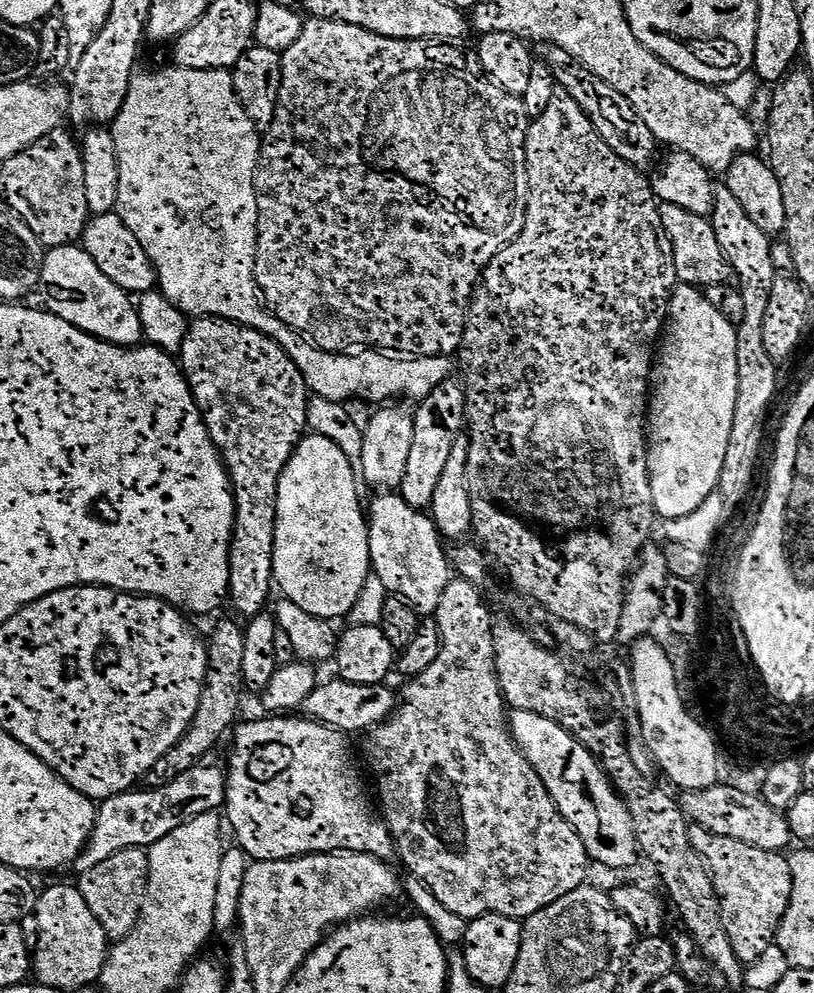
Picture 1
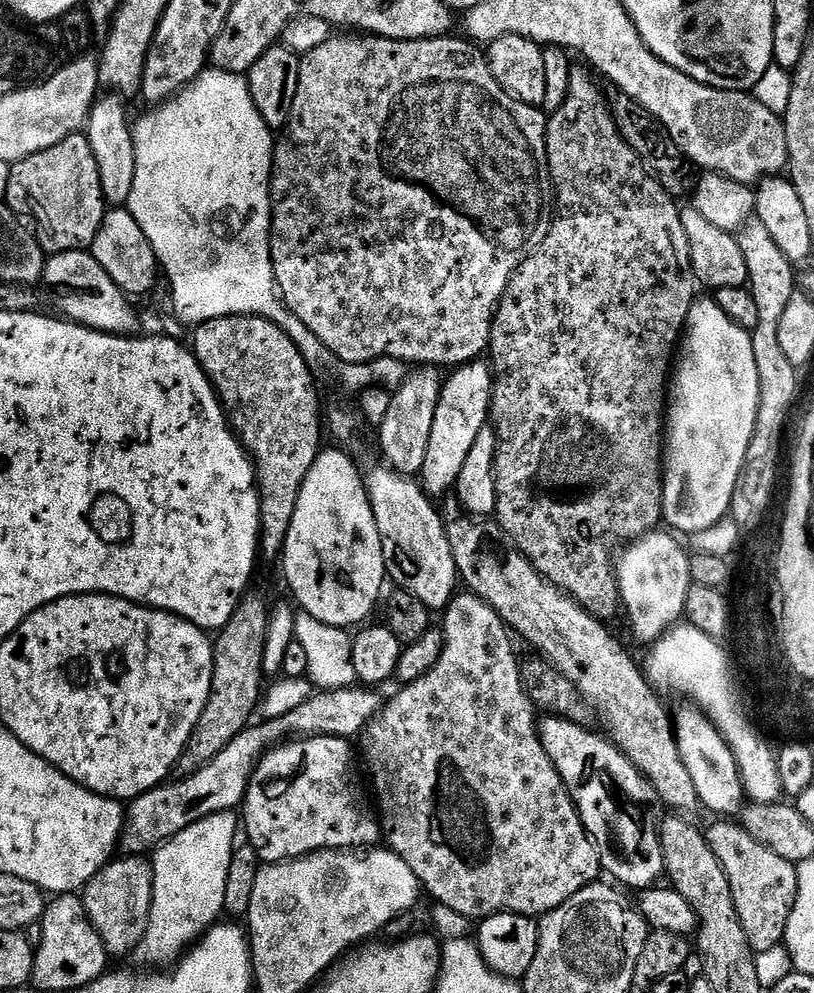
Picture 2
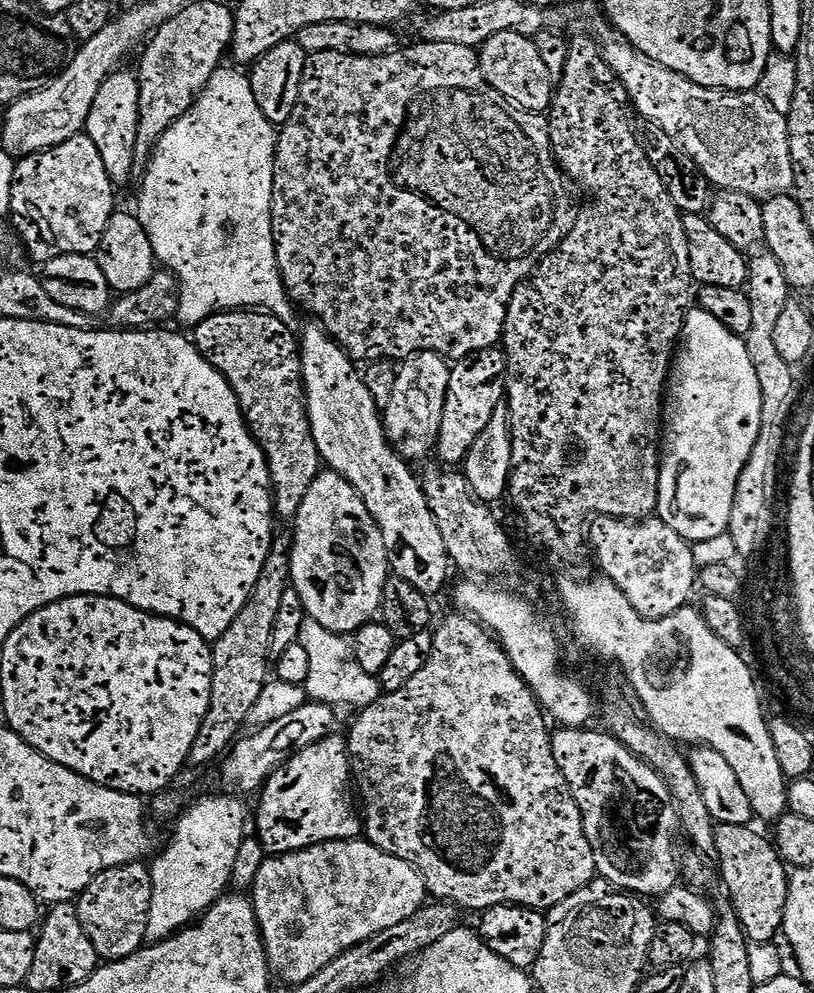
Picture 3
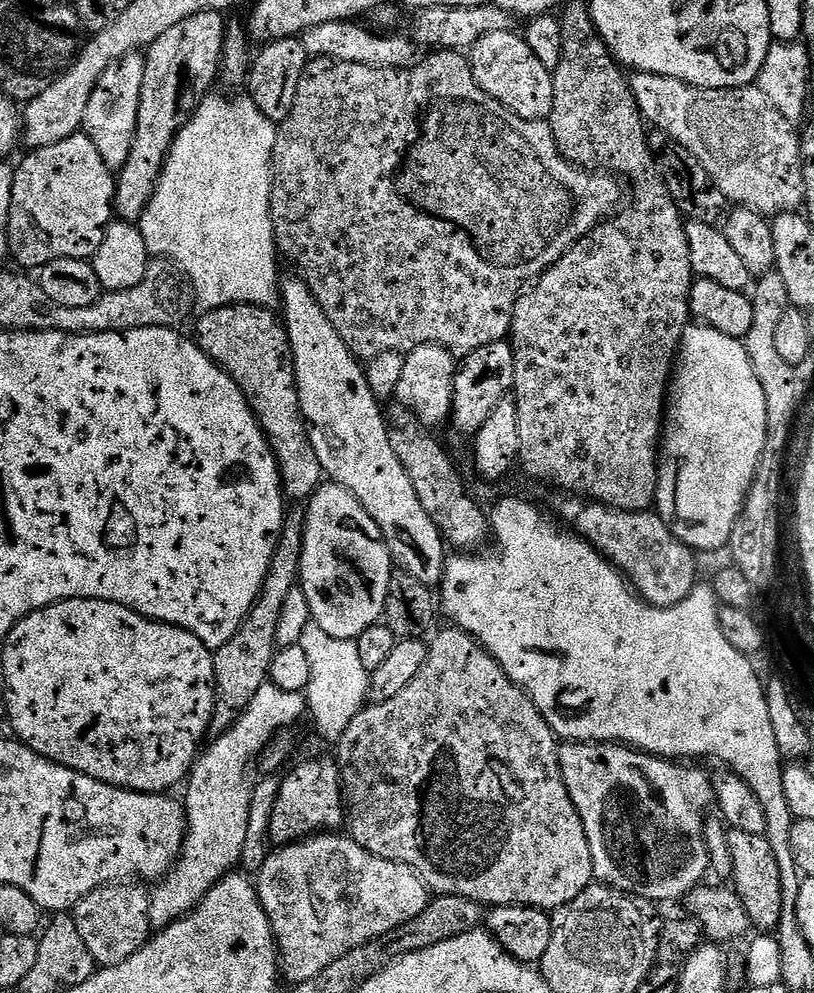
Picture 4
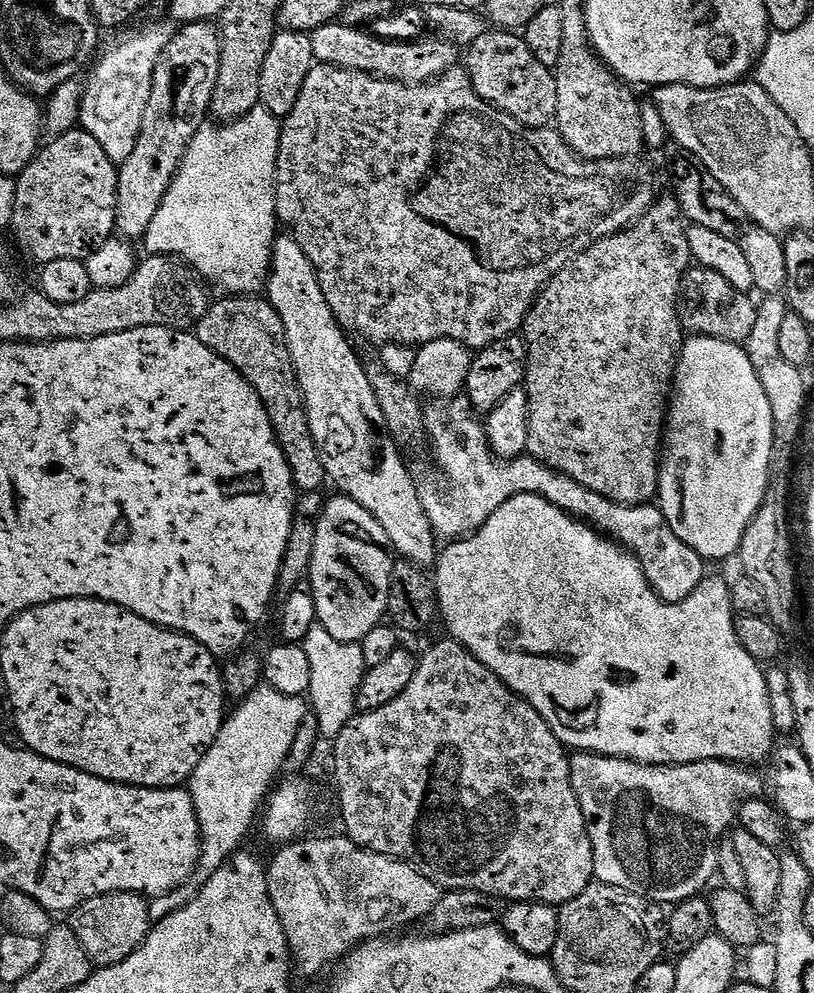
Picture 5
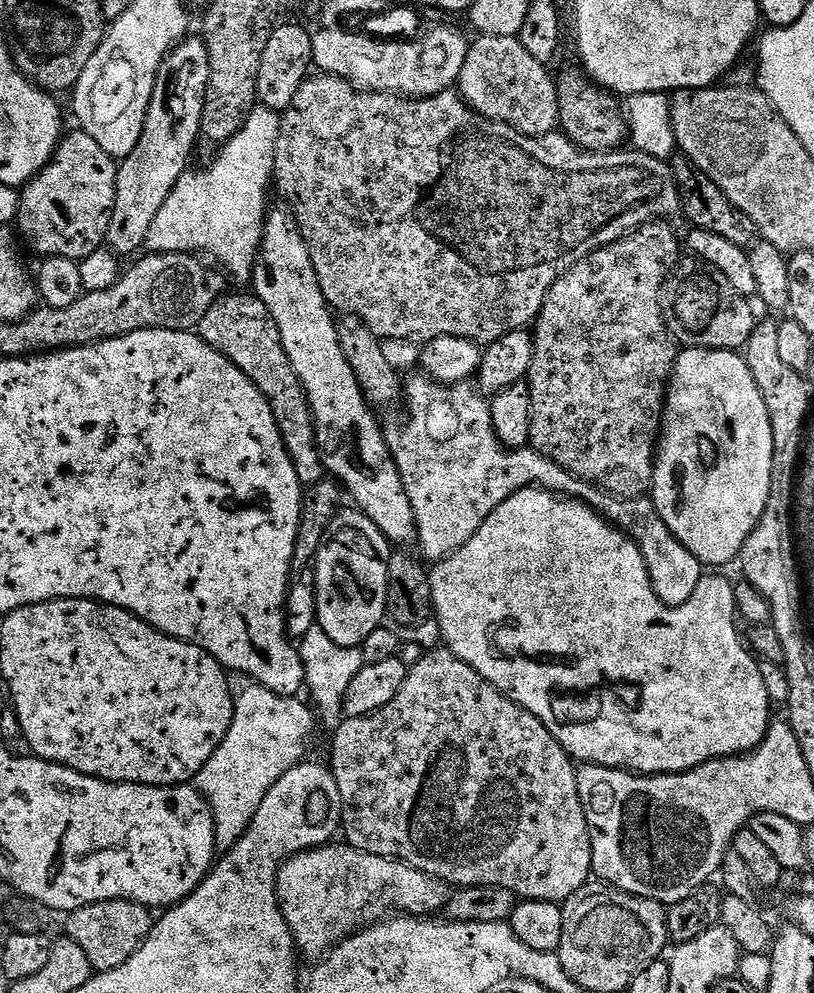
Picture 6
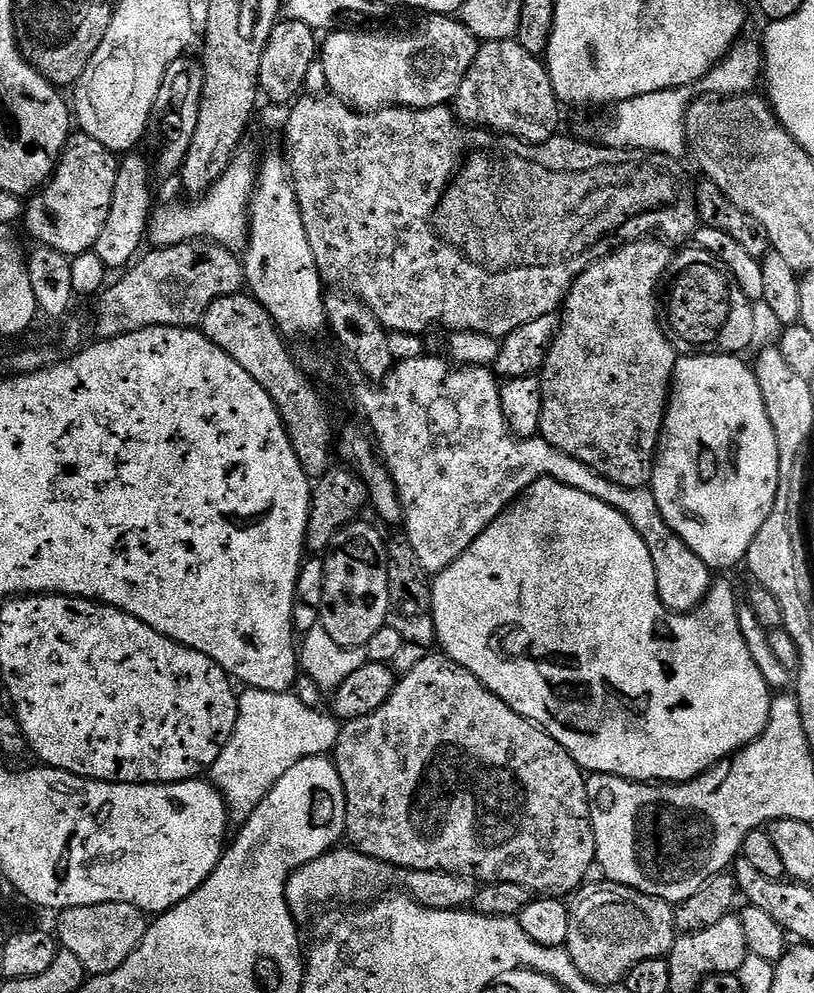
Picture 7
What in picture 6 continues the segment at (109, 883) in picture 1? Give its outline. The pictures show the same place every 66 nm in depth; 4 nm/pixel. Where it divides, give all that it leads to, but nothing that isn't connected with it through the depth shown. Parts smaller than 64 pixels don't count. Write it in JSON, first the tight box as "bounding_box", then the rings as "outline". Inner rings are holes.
{"bounding_box":[65,900,154,972],"outline":[[[107,900],[77,908],[65,920],[67,937],[76,941],[85,951],[86,958],[96,972],[108,972],[124,965],[141,947],[154,923],[151,911],[132,900]]]}

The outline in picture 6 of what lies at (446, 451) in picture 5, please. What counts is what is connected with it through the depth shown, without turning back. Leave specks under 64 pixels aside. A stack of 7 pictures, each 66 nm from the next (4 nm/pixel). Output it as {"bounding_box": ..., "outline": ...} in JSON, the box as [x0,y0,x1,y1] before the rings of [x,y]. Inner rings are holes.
{"bounding_box":[386,374,702,608],"outline":[[[427,374],[416,375],[409,375],[404,386],[406,404],[408,400],[408,421],[401,428],[389,427],[386,435],[392,456],[396,459],[398,474],[402,474],[402,486],[406,486],[406,496],[410,498],[410,506],[414,510],[416,540],[424,551],[422,556],[425,561],[439,562],[452,556],[462,546],[466,546],[466,542],[470,542],[474,534],[478,534],[478,526],[482,526],[482,522],[486,522],[486,518],[490,518],[490,514],[494,514],[494,510],[498,510],[498,506],[502,506],[506,498],[523,488],[539,486],[561,498],[588,504],[595,512],[607,517],[620,531],[627,532],[642,550],[642,558],[652,579],[652,589],[658,594],[658,598],[670,608],[683,608],[698,586],[702,565],[698,558],[694,558],[694,554],[690,554],[690,550],[686,550],[686,546],[682,546],[682,542],[678,542],[666,522],[662,522],[651,499],[627,500],[615,496],[605,488],[578,479],[573,472],[567,472],[531,446],[505,448],[496,433],[489,397],[479,387],[468,382],[438,384]]]}

